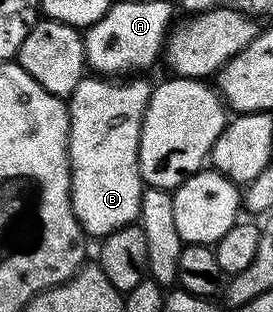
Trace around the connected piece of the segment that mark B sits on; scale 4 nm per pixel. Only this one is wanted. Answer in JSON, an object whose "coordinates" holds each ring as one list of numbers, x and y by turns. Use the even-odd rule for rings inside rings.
{"coordinates":[[84,76,80,84,70,94,68,99,68,109,70,111,70,199,72,200,72,212,76,220,82,225,82,233,91,239,101,240,113,230,120,229,121,226,129,226,138,222,138,213,142,203,142,191,144,183,140,176,140,160,138,159,138,149,140,148,140,128,144,120,146,105,150,99,151,83,146,83,142,76,134,76,129,80,107,80,102,76]]}

